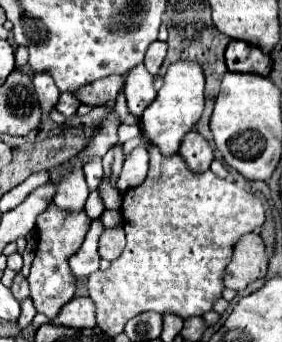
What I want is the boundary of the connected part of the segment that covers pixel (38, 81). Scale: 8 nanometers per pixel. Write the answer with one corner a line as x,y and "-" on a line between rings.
33,73
33,85
39,97
43,115
47,115
57,105
61,91
55,87
55,81
51,79
51,75
43,75
43,73

